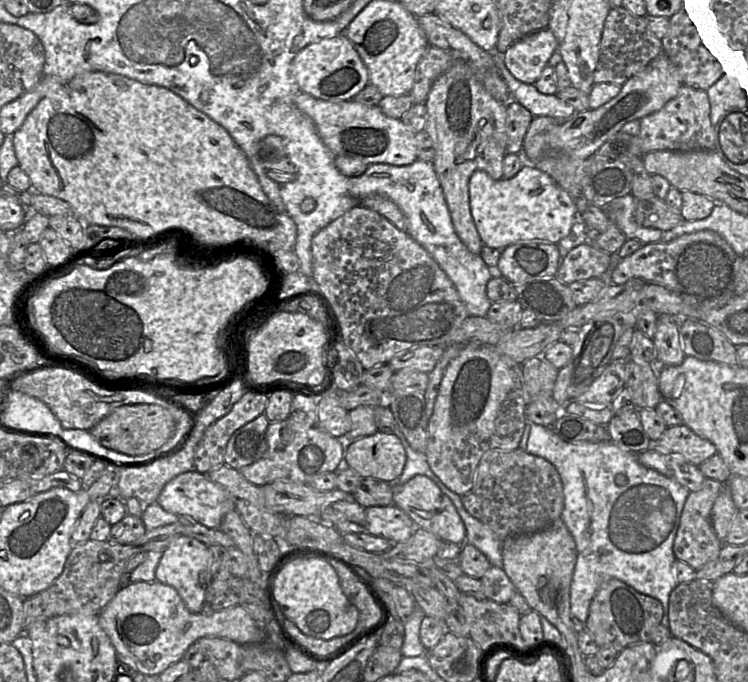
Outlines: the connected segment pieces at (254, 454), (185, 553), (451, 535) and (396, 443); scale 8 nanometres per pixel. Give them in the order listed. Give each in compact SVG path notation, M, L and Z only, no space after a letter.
M263 413L237 429L227 443L224 464L240 470L259 460L268 448L266 430L269 423Z
M181 536L172 540L163 550L155 571L155 578L175 588L190 612L199 613L205 606L206 587L211 581L210 568L209 547L195 538Z
M417 475L404 484L393 484L393 505L404 511L420 529L432 533L442 542L463 545L466 541L464 523L452 501L429 478Z
M379 431L352 442L344 455L344 464L363 478L387 483L398 480L406 460L406 451L400 439L394 434Z

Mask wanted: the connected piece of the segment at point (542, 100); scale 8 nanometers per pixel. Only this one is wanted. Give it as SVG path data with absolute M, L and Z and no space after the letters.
M496 54L495 67L512 91L516 101L528 109L534 117L549 116L567 120L577 113L573 106L568 105L556 95L542 94L534 84L526 84L517 80L506 68L503 58Z

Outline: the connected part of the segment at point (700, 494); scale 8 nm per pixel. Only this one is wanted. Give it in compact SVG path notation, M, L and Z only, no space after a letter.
M707 479L697 491L692 491L687 497L679 526L673 542L673 553L678 561L684 562L697 570L719 555L724 542L719 540L711 523L711 510L713 504L723 488L723 483Z

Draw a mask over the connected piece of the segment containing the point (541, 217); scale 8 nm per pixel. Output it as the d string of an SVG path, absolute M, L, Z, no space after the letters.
M525 165L510 179L492 179L485 171L475 171L469 180L470 209L484 246L504 249L523 241L541 240L556 244L566 237L578 219L575 200L548 174L532 165Z

